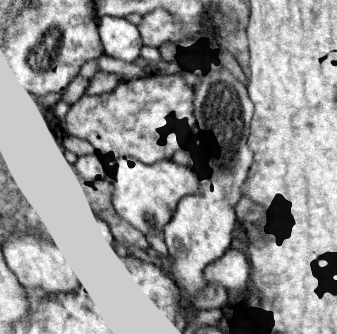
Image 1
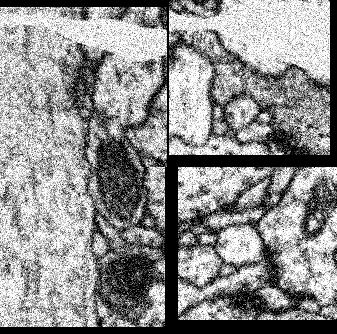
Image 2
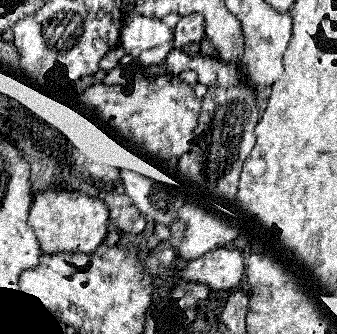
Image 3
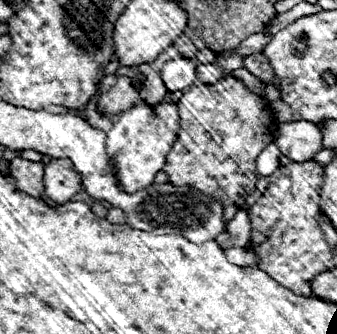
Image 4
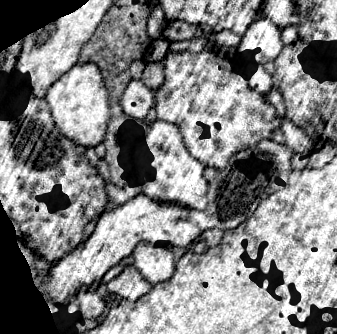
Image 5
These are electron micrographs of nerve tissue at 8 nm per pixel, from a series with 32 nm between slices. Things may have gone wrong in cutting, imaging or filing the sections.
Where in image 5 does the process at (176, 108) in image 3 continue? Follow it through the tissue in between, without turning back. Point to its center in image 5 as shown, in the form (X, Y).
(218, 116)

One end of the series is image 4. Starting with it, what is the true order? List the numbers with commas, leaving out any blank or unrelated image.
4, 5, 2, 1, 3

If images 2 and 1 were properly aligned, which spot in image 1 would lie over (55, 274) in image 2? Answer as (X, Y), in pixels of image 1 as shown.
(284, 37)

